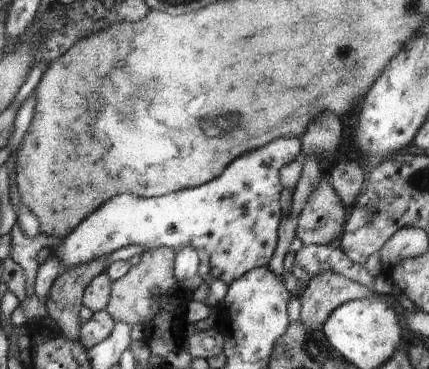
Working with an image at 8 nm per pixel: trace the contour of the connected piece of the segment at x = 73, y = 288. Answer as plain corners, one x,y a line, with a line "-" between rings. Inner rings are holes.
108,255
94,258
91,262
65,268
52,284
45,299
48,318
60,327
60,333
71,340
79,341
79,311
83,306
82,296
87,285
109,266

